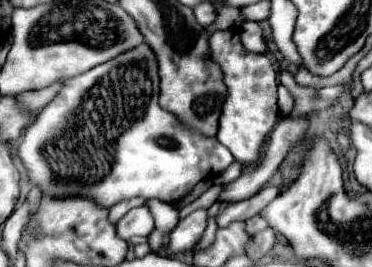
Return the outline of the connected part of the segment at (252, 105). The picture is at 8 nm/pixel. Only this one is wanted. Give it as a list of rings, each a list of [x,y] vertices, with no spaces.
[[[233,28],[209,36],[209,56],[221,68],[223,82],[229,90],[229,94],[225,94],[225,106],[221,108],[217,140],[231,150],[235,160],[247,166],[259,160],[261,146],[279,120],[277,72],[267,54],[249,52],[245,46],[233,46],[233,36]]]

